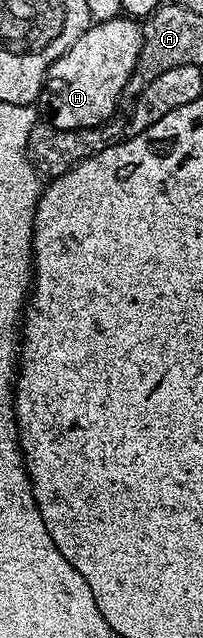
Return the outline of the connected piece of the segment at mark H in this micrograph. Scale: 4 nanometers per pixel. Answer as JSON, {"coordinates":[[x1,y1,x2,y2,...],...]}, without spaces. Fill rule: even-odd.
{"coordinates":[[118,16,111,22,93,22,59,60,55,60,45,73,45,82,39,87,39,114,54,130,92,130,94,126,108,123,117,101,125,94,125,85,137,66,137,57,145,39,140,21,128,16]]}

